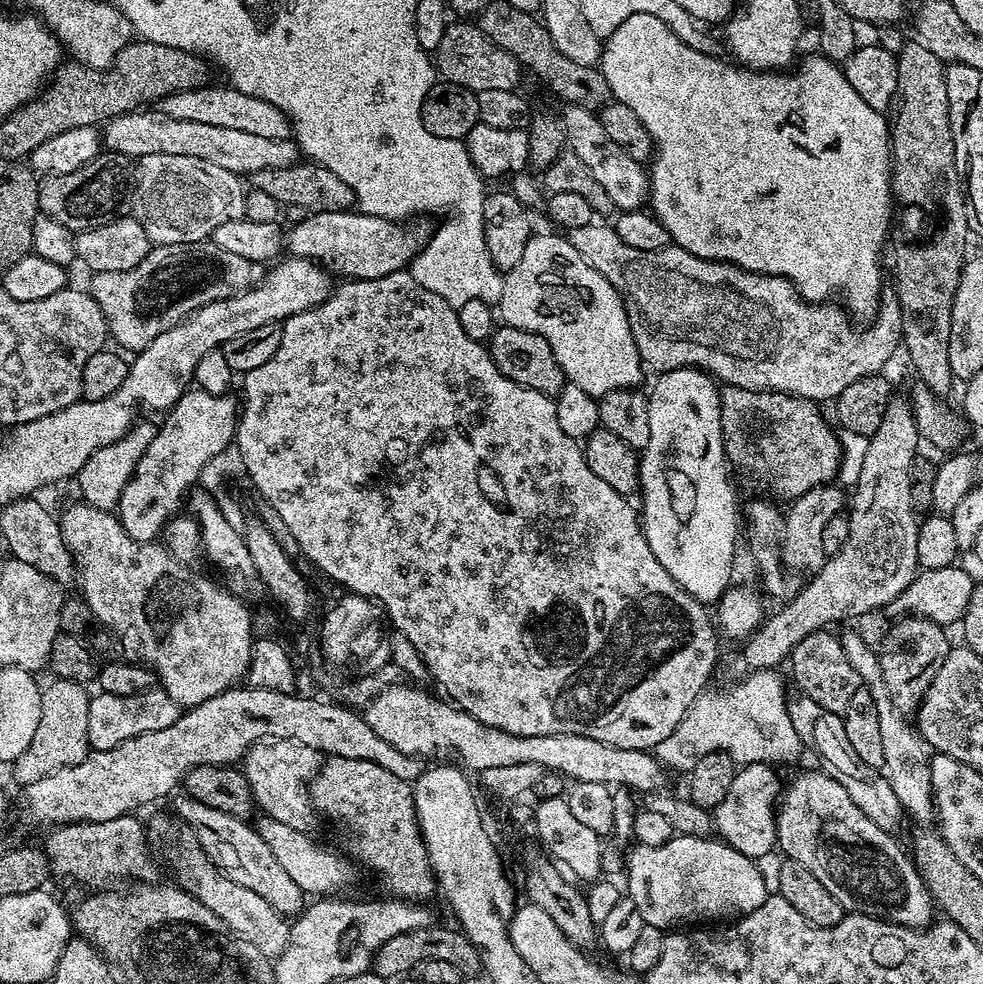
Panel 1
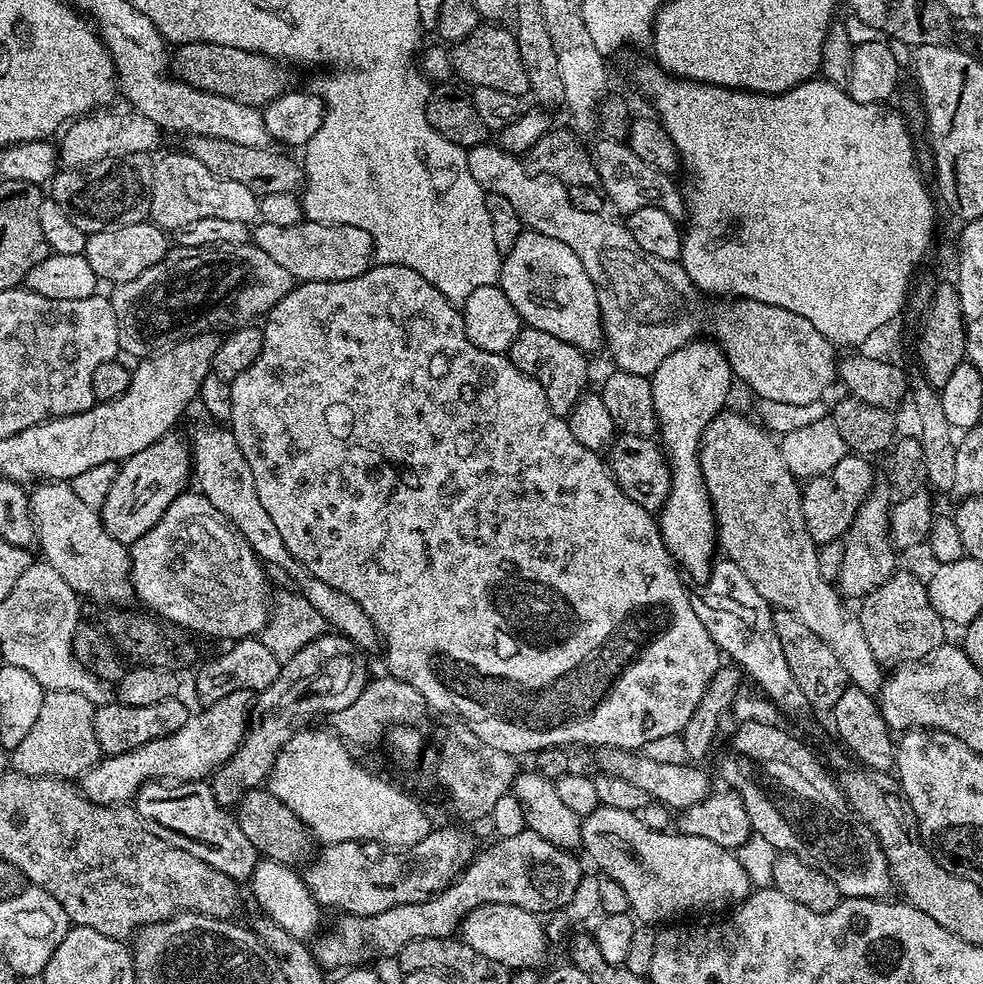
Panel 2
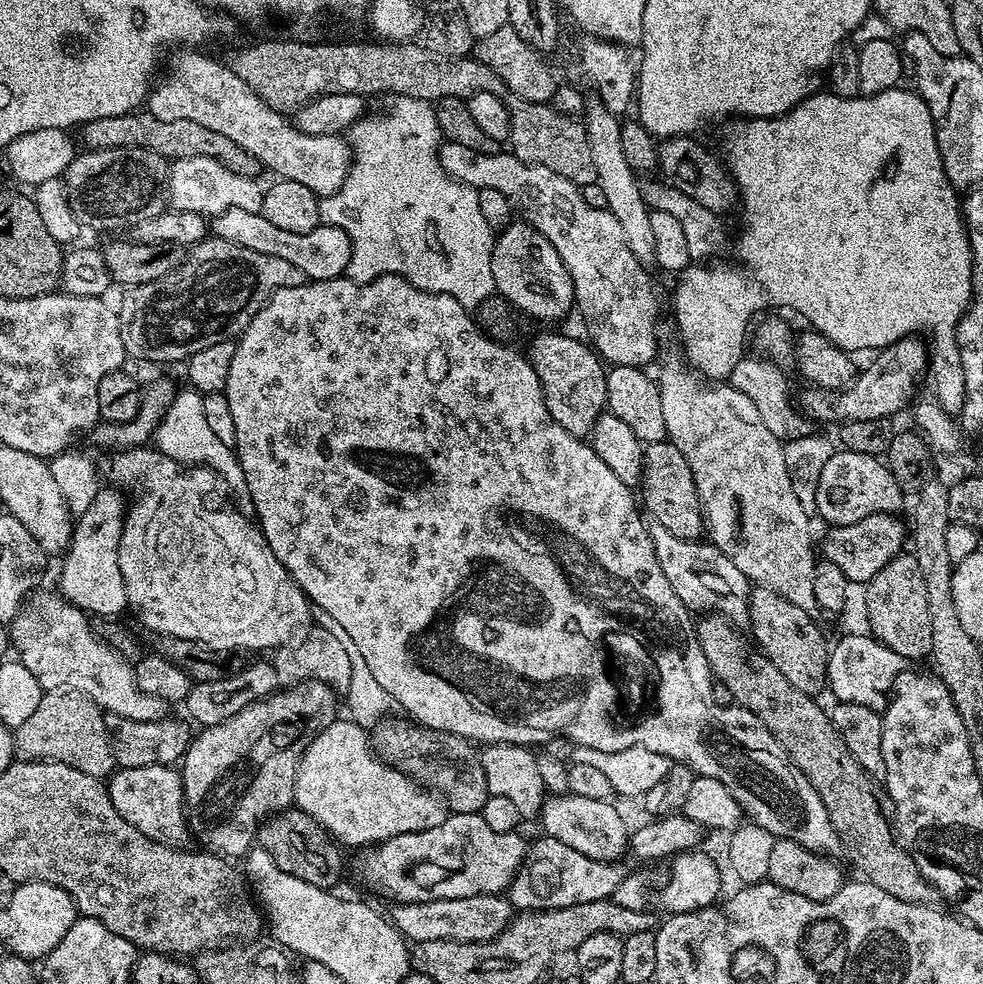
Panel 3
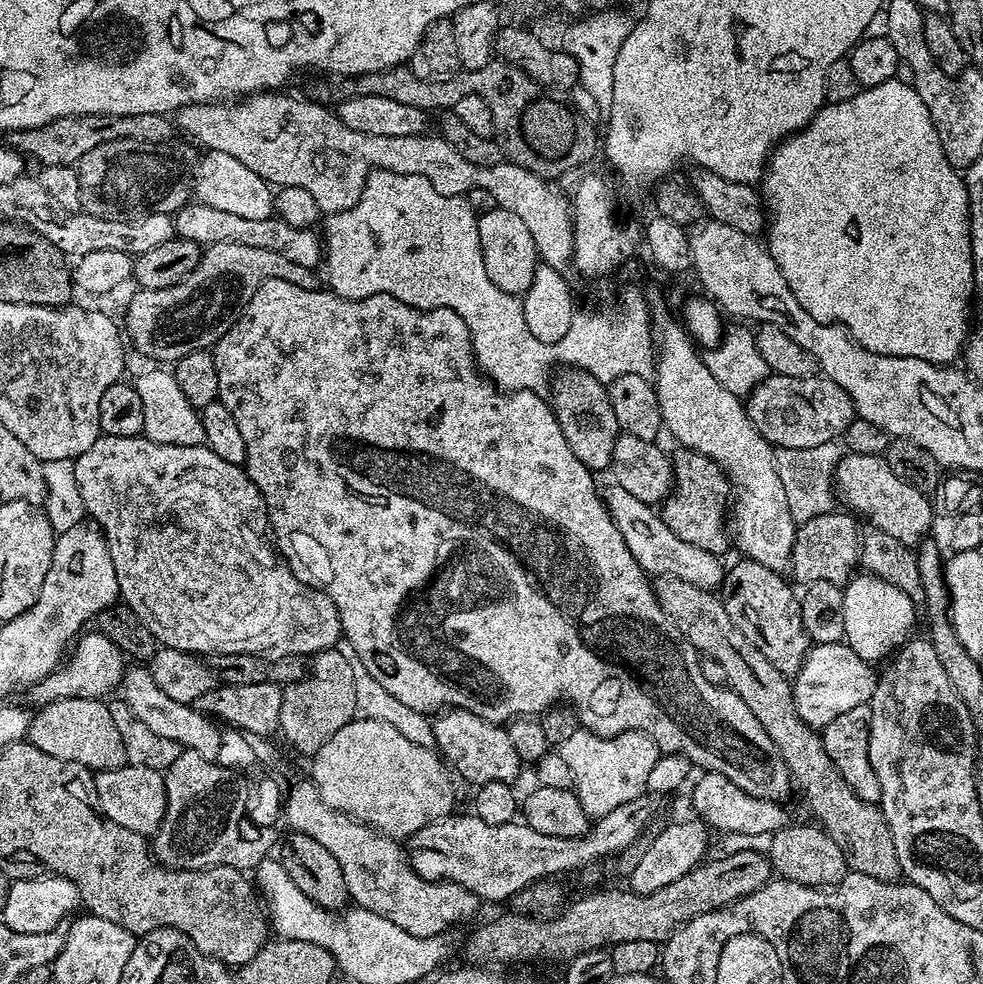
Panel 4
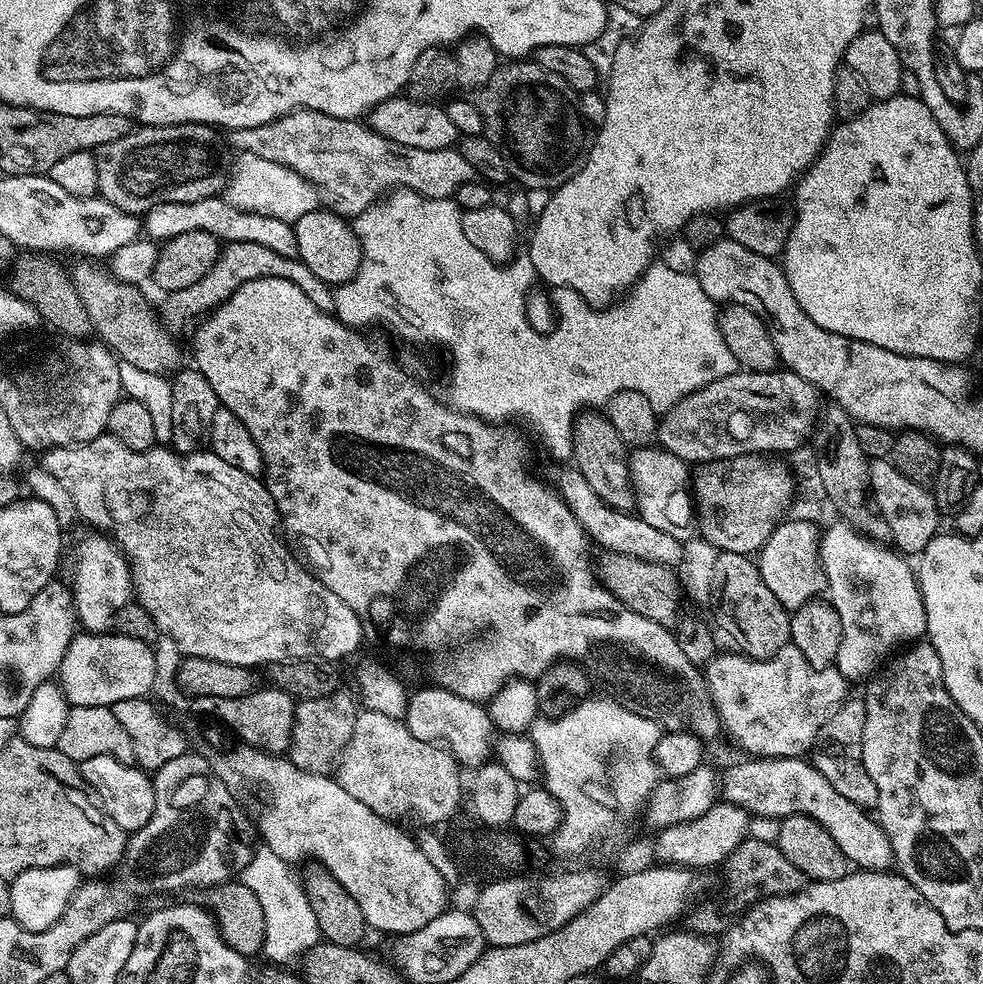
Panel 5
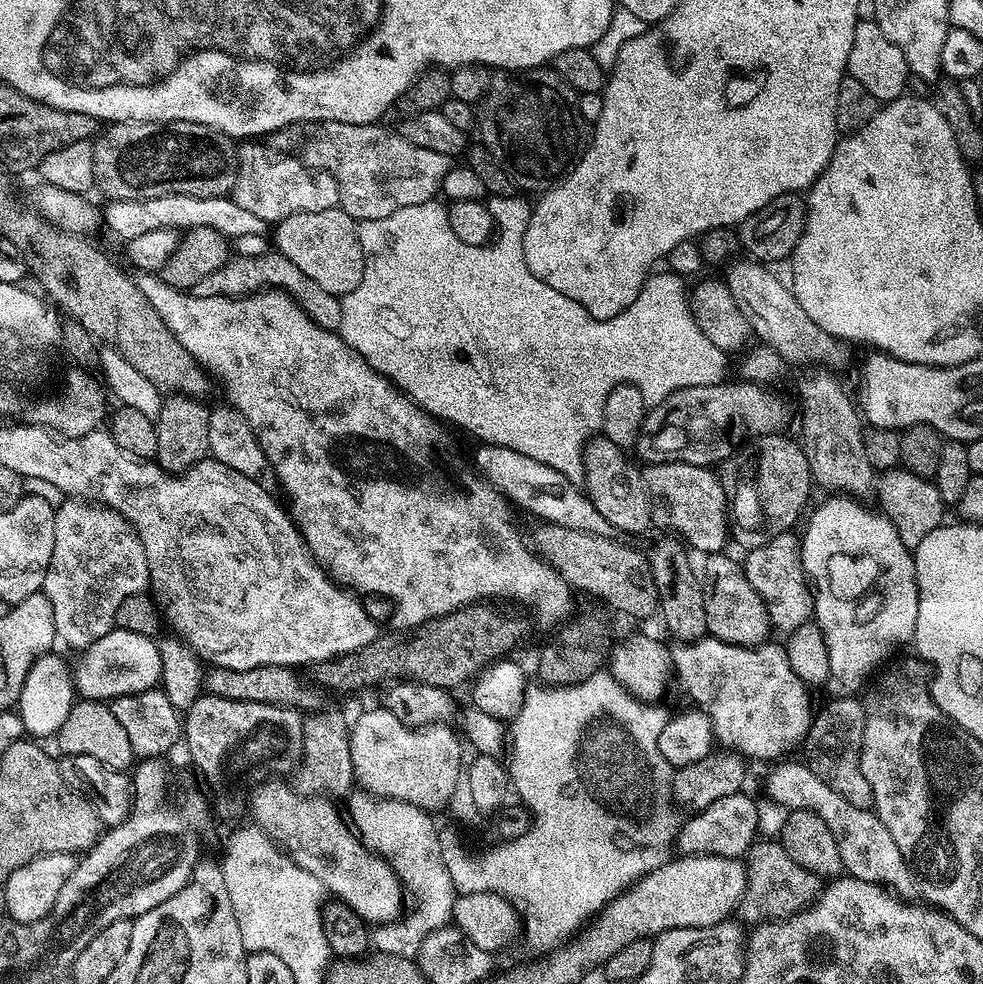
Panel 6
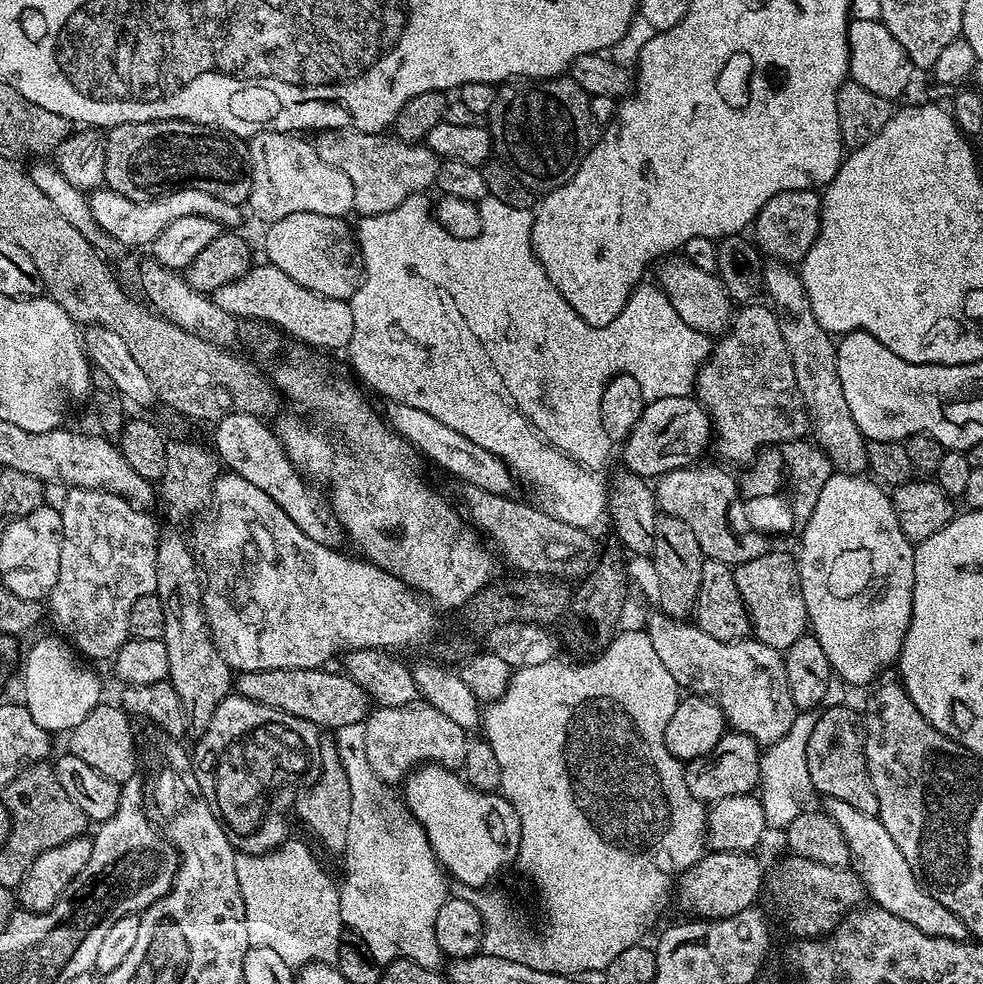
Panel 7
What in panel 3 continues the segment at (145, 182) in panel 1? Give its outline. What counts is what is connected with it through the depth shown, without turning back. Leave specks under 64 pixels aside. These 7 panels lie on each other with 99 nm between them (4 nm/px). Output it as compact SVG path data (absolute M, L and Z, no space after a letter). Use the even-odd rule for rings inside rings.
M182 158L171 161L168 169L168 200L177 212L197 212L205 218L222 214L231 208L241 208L247 212L259 213L265 189L256 185L251 176L234 174L234 170L226 170L222 162L214 158Z

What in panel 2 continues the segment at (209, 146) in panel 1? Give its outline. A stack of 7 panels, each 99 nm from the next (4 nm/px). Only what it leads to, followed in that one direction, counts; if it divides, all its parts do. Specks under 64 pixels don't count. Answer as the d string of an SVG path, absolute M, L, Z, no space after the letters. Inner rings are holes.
M100 110L86 114L65 127L60 136L62 140L58 142L58 158L63 167L79 168L106 158L119 159L127 158L132 153L150 154L154 152L153 149L159 144L160 136L162 137L162 130L156 123L152 122L150 118L146 118L145 115L138 114L135 110L127 110L128 112L108 111L112 110Z

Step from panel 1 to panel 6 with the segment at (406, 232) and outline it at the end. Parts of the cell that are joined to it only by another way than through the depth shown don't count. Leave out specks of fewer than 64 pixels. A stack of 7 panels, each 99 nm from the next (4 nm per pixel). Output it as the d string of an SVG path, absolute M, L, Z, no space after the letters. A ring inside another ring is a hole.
M170 194L149 200L114 200L107 206L109 207L108 224L124 242L138 238L142 234L150 234L150 230L159 228L187 230L198 226L210 226L214 230L218 230L218 234L229 238L260 236L266 228L266 221L258 218L258 214L250 214L250 210L238 206L238 202L228 196L194 198L186 194Z

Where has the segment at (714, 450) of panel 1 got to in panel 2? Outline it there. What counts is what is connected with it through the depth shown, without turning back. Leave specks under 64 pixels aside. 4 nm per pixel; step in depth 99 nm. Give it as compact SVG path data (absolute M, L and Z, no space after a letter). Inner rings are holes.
M697 338L674 350L674 354L670 354L666 362L652 372L650 379L654 390L658 440L672 470L672 489L668 501L658 513L660 537L673 561L685 573L688 571L696 582L703 582L712 572L718 539L716 515L712 512L712 502L700 469L700 439L712 419L725 411L727 404L724 403L734 385L732 367L719 344L708 338Z

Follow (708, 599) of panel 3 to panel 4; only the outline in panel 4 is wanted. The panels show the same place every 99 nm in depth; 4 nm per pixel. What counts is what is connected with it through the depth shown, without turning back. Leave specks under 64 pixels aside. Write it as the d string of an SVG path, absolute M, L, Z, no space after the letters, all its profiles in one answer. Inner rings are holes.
M612 486L609 492L605 491L603 497L612 521L624 535L626 546L630 546L630 554L634 554L638 566L642 566L645 572L656 578L678 578L682 582L690 582L694 586L709 590L719 589L723 585L726 568L725 565L720 565L721 557L706 550L698 550L698 546L690 546L690 542L682 542L682 538L678 538L678 534L674 534L674 530L666 526L653 505L638 502L634 494L626 494L626 490L618 486Z

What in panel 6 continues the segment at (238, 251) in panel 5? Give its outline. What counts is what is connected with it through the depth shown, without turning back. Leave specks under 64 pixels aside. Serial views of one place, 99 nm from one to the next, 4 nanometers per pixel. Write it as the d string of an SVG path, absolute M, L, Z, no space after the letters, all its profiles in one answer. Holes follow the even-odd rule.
M279 250L256 252L253 256L233 255L221 268L214 270L210 278L202 278L194 292L198 296L251 296L261 290L283 290L311 316L315 324L323 328L339 329L342 322L340 297L322 290L313 278L308 278Z

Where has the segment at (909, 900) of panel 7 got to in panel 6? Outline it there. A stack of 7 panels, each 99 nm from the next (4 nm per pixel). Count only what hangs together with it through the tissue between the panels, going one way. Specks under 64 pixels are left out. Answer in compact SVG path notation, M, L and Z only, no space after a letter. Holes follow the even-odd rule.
M788 762L777 763L773 767L777 768L768 776L767 799L773 800L789 810L801 808L818 814L818 818L822 818L822 822L826 822L826 826L830 826L830 834L834 834L834 842L838 842L838 854L842 854L844 872L847 875L858 878L862 882L874 882L875 884L891 886L897 893L908 894L904 892L914 888L914 873L902 858L902 850L898 850L894 838L890 838L890 830L886 830L884 823L876 817L875 811L850 806L850 802L846 802L846 798L842 798L842 794L838 794L838 790L834 790L826 782L822 782L822 778L818 778L818 774L814 774L814 770L810 770L807 763L784 763Z

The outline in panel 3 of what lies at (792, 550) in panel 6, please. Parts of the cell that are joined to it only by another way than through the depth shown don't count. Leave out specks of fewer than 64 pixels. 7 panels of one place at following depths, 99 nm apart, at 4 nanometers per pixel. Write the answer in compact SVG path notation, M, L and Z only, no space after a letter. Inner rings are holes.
M870 514L870 518L862 518L862 522L854 522L850 526L832 526L824 536L823 559L829 560L842 570L853 585L867 585L886 566L886 562L901 555L906 544L906 524L900 521L899 515Z

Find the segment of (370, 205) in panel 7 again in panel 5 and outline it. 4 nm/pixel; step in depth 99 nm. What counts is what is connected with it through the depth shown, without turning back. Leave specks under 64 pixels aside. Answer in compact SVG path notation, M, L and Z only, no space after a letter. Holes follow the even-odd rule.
M309 108L287 112L257 128L235 129L234 136L240 152L249 152L258 158L276 162L278 166L289 168L294 174L309 180L320 193L323 207L343 218L354 218L362 214L370 205L376 203L381 194L389 190L401 188L419 192L421 196L433 196L436 200L447 200L455 197L458 186L474 179L470 162L466 162L466 158L462 158L462 154L455 147L446 150L414 150L414 146L398 146L398 142L382 138L382 134L373 132L359 119L343 120Z

